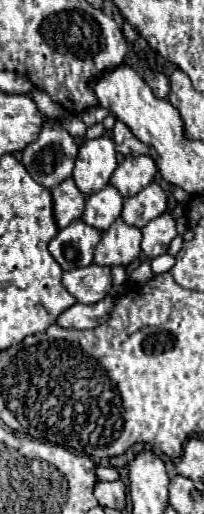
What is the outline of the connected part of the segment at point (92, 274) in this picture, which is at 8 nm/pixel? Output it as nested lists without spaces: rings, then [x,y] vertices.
[[[95,263],[83,269],[73,269],[63,273],[63,285],[79,303],[93,305],[111,289],[111,269],[99,267]]]

